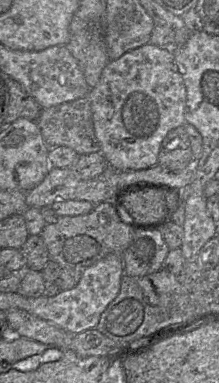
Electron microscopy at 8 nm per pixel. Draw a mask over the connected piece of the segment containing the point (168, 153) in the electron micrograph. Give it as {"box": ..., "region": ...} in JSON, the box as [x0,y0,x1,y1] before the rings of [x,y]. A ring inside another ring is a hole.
{"box":[158,125,194,170],"region":[[[184,125],[165,136],[158,156],[158,164],[171,170],[183,169],[194,160],[191,143]]]}

